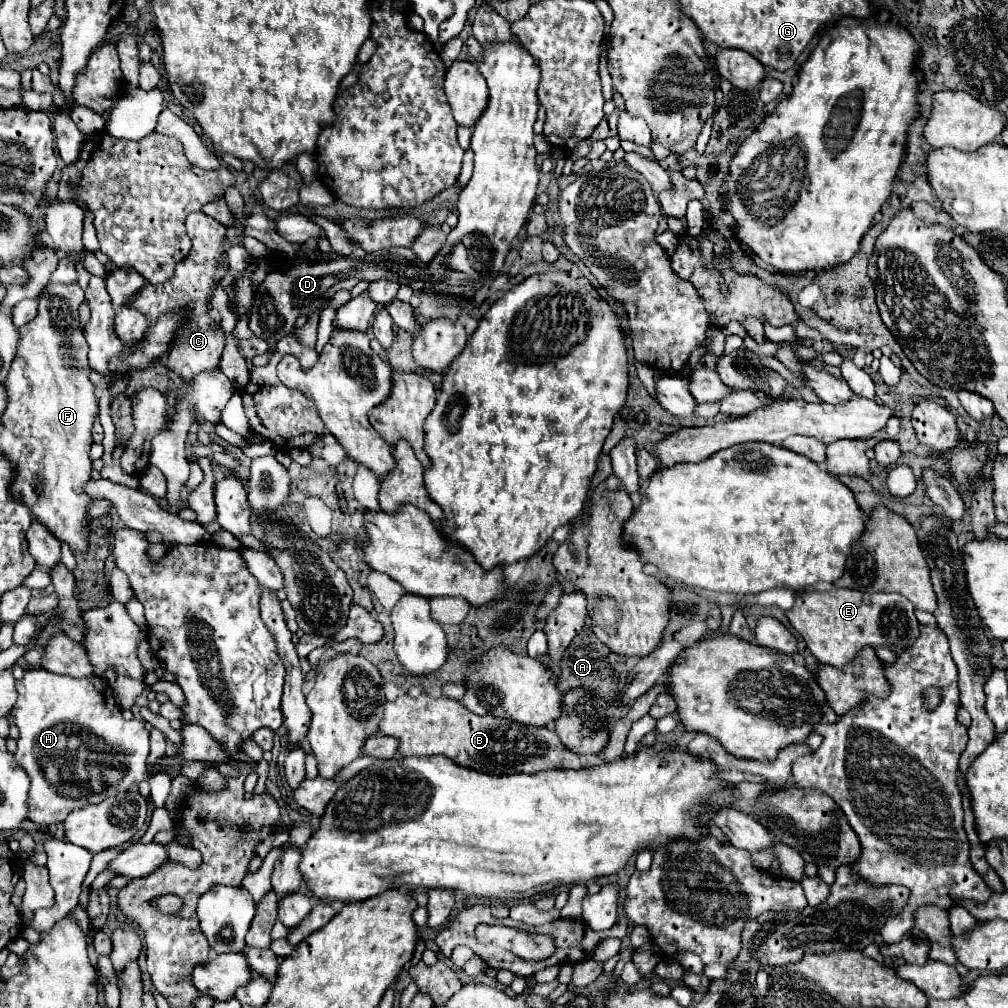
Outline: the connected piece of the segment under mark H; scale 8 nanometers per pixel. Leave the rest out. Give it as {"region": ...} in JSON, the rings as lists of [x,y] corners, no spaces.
{"region":[[[42,666],[26,670],[24,678],[16,682],[18,700],[10,710],[12,722],[20,728],[18,750],[14,752],[16,762],[26,770],[32,780],[30,786],[30,820],[36,824],[58,824],[74,808],[88,804],[90,796],[118,796],[126,792],[132,784],[140,784],[150,778],[148,774],[148,754],[150,736],[142,720],[124,720],[122,712],[114,700],[112,688],[96,676],[96,680],[78,680],[72,676],[52,674]]]}

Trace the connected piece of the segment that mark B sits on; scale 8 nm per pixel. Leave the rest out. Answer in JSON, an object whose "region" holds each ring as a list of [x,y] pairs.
{"region":[[[408,694],[400,696],[396,702],[384,704],[384,720],[380,722],[380,732],[386,736],[396,736],[400,740],[400,754],[402,756],[432,756],[432,754],[446,754],[460,766],[476,768],[480,772],[488,770],[492,774],[536,774],[540,770],[550,768],[580,768],[580,756],[572,754],[550,728],[534,728],[524,726],[518,722],[508,722],[504,718],[494,716],[478,716],[470,712],[462,702],[452,698],[430,698],[428,694],[420,694],[418,698],[410,698]]]}

